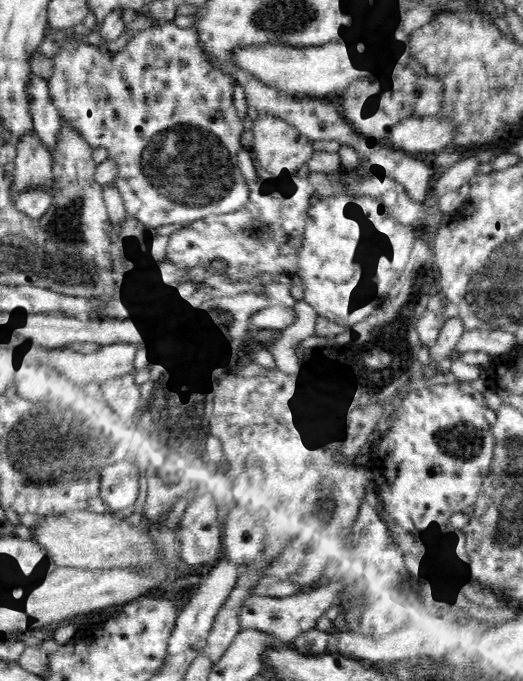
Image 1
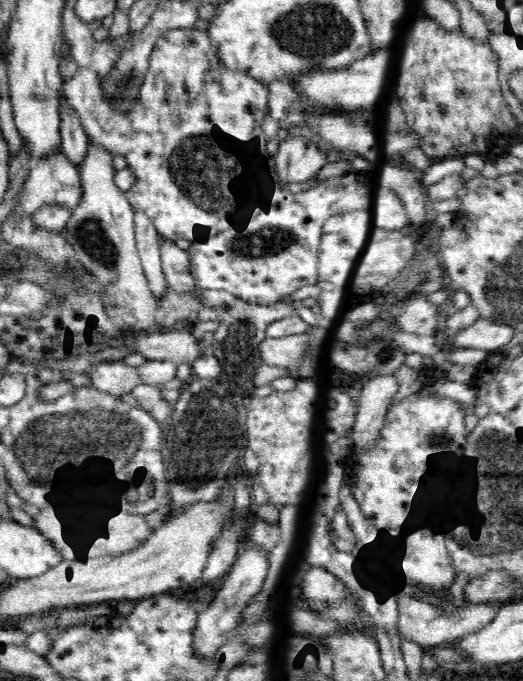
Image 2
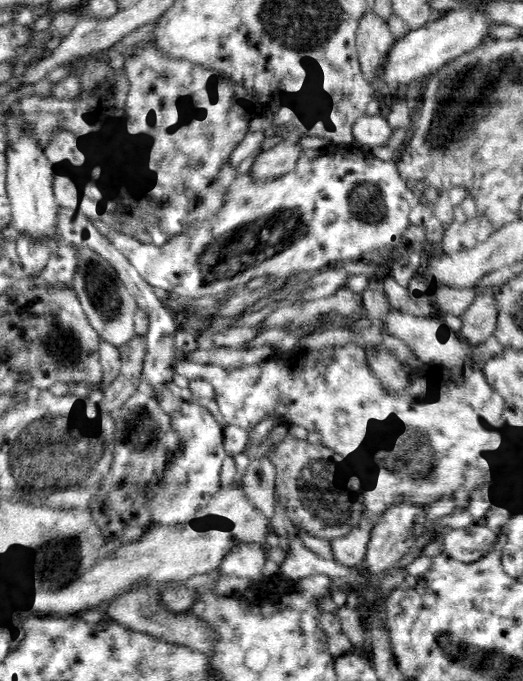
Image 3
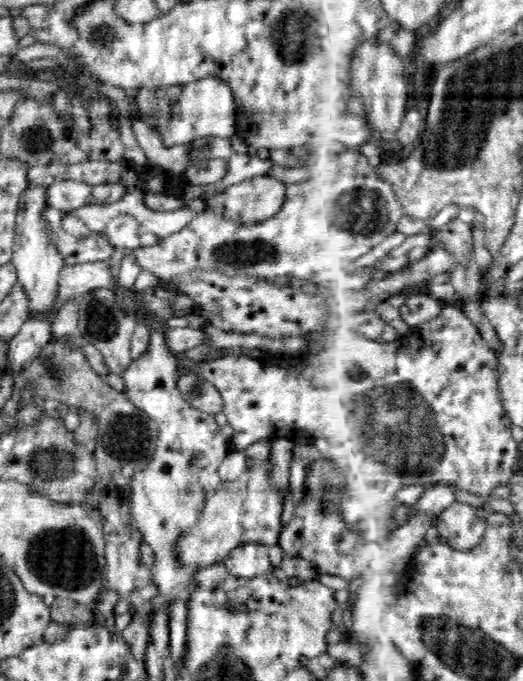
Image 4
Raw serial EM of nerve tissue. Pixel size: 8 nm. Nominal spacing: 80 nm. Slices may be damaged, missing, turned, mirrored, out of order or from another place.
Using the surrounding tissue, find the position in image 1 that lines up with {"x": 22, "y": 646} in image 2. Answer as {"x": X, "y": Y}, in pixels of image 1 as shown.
{"x": 10, "y": 662}

